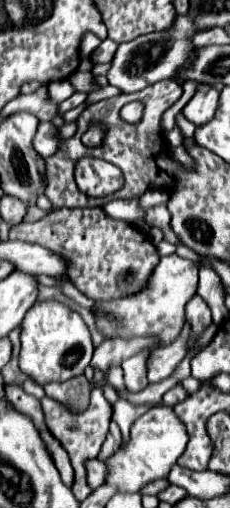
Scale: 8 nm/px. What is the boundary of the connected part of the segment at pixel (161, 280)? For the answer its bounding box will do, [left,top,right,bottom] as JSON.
[96,253,198,345]

